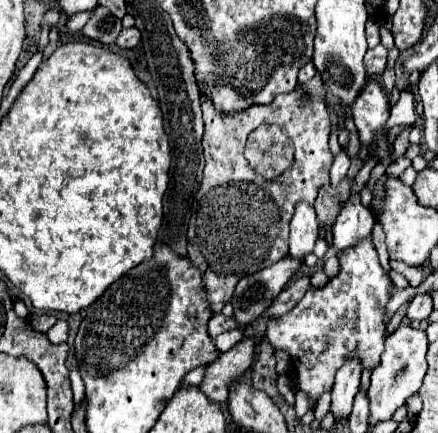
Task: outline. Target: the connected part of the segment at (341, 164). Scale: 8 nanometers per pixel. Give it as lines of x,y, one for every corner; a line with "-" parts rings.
341,152
339,156
333,158
333,166
331,166
331,184
333,186
339,186
345,176
347,176
347,170
349,170
349,158
345,152

